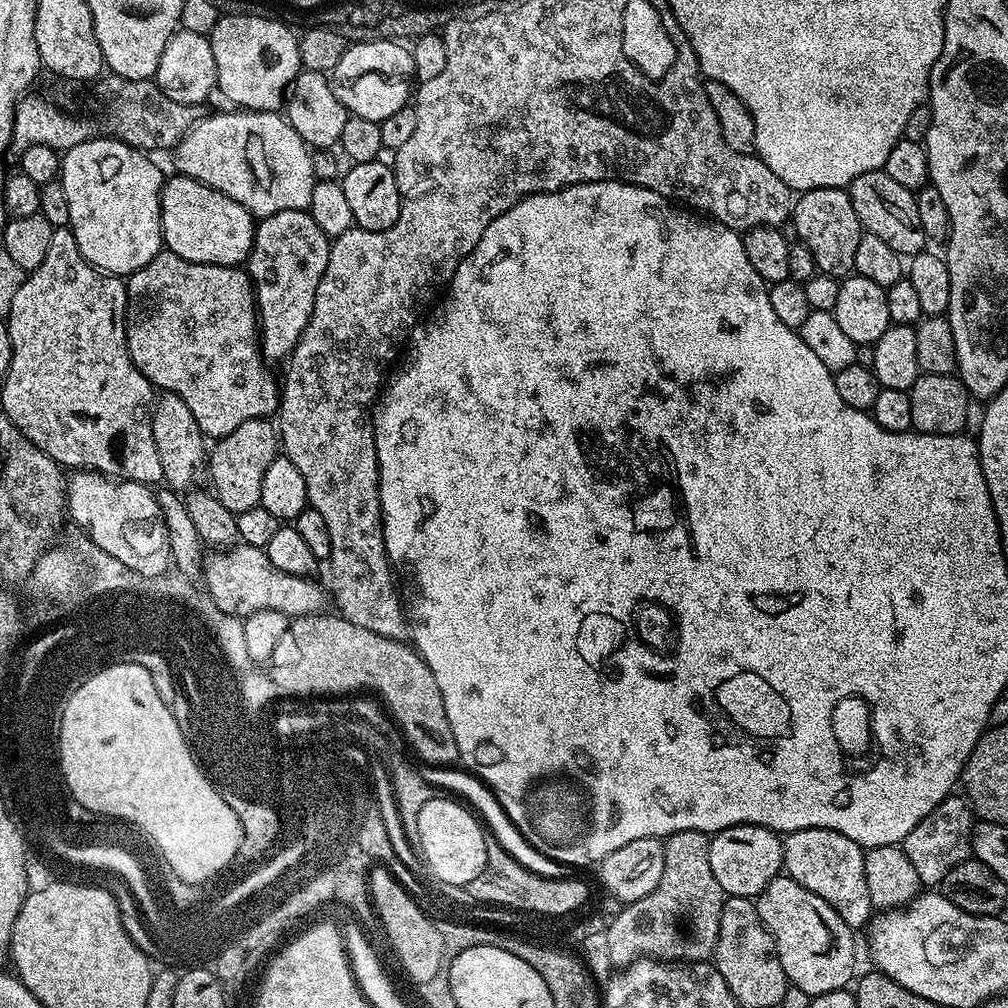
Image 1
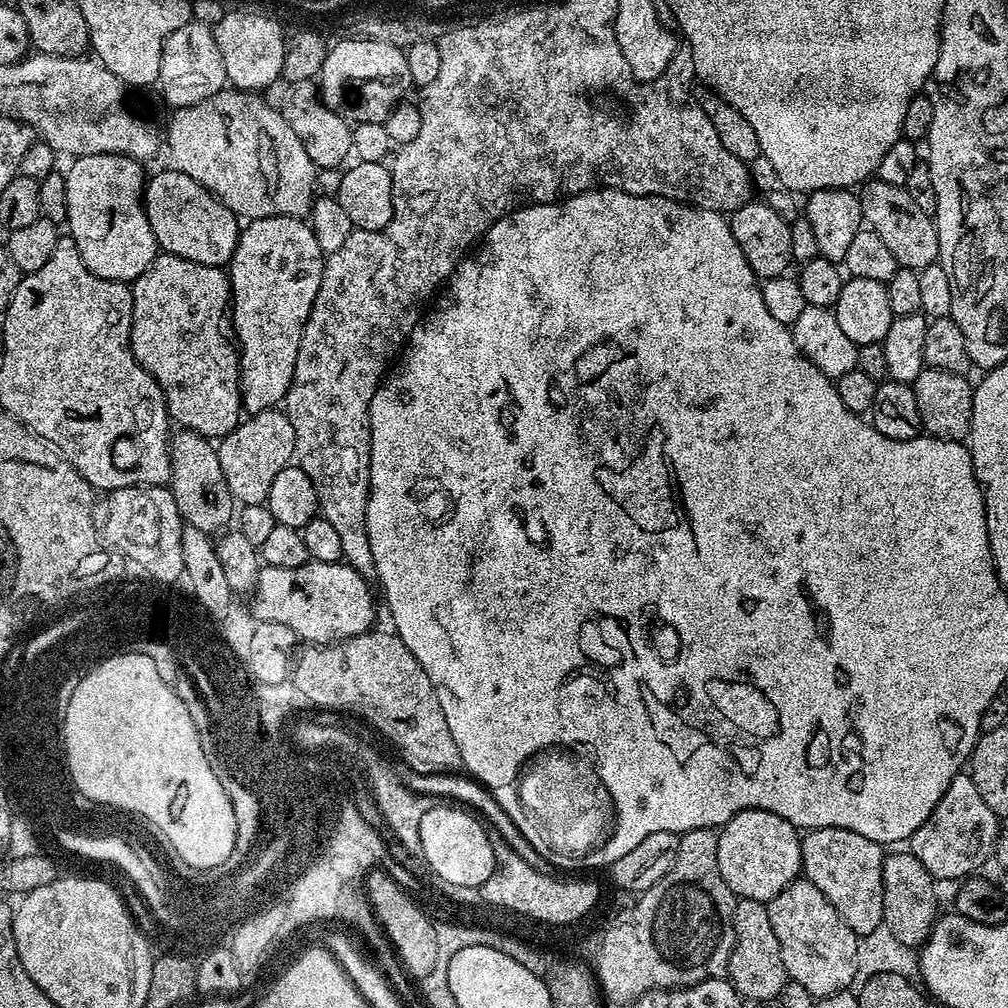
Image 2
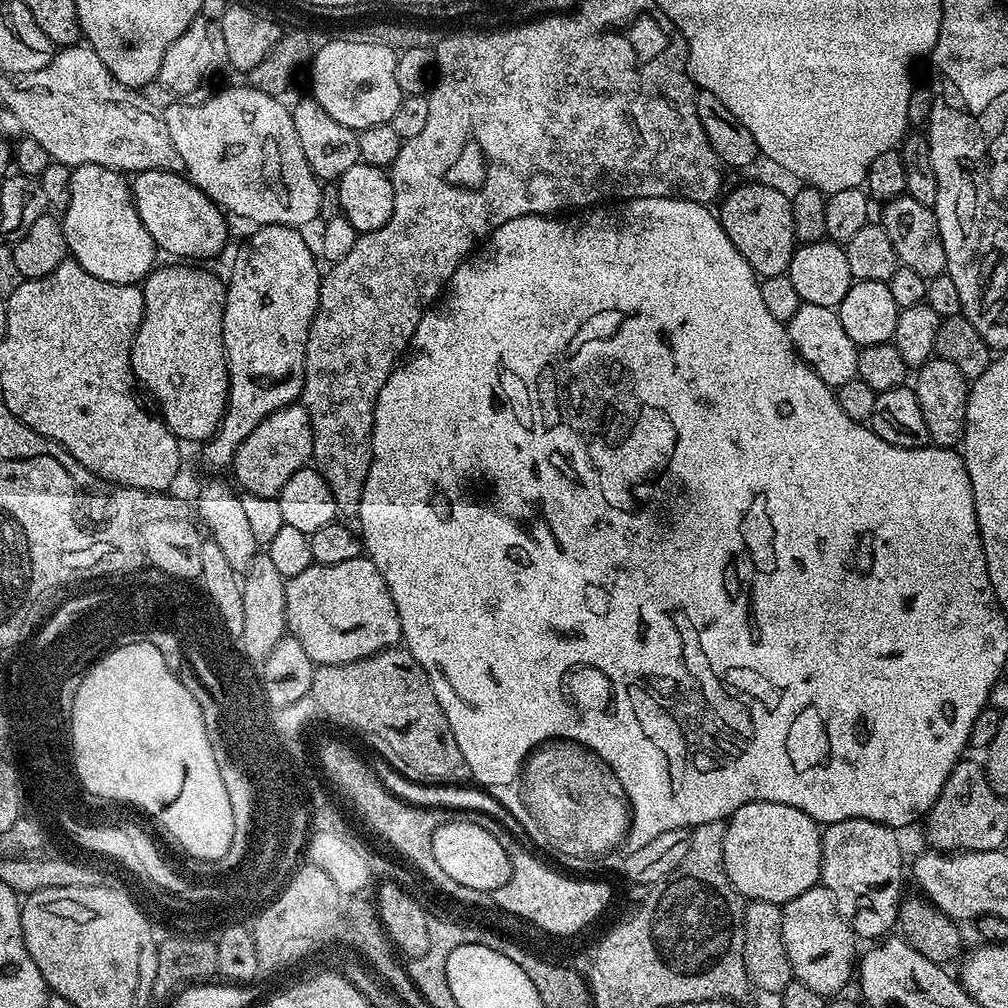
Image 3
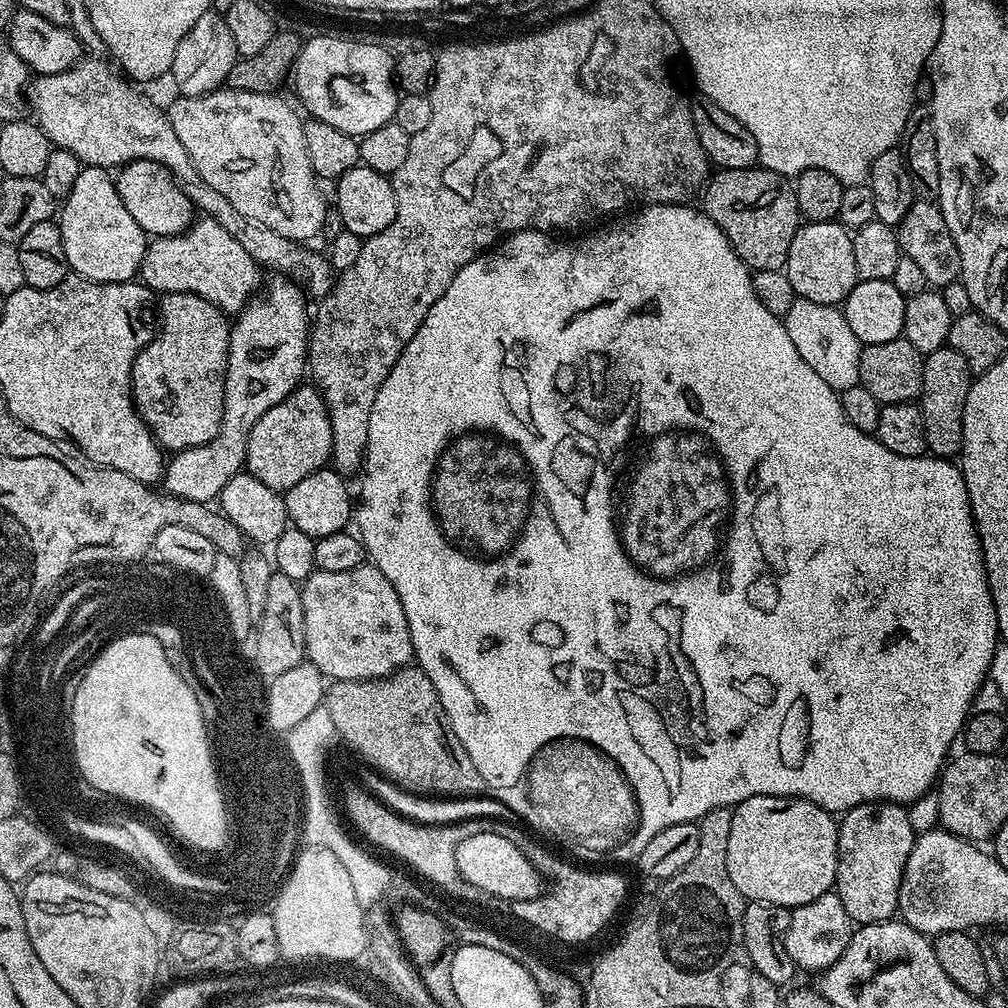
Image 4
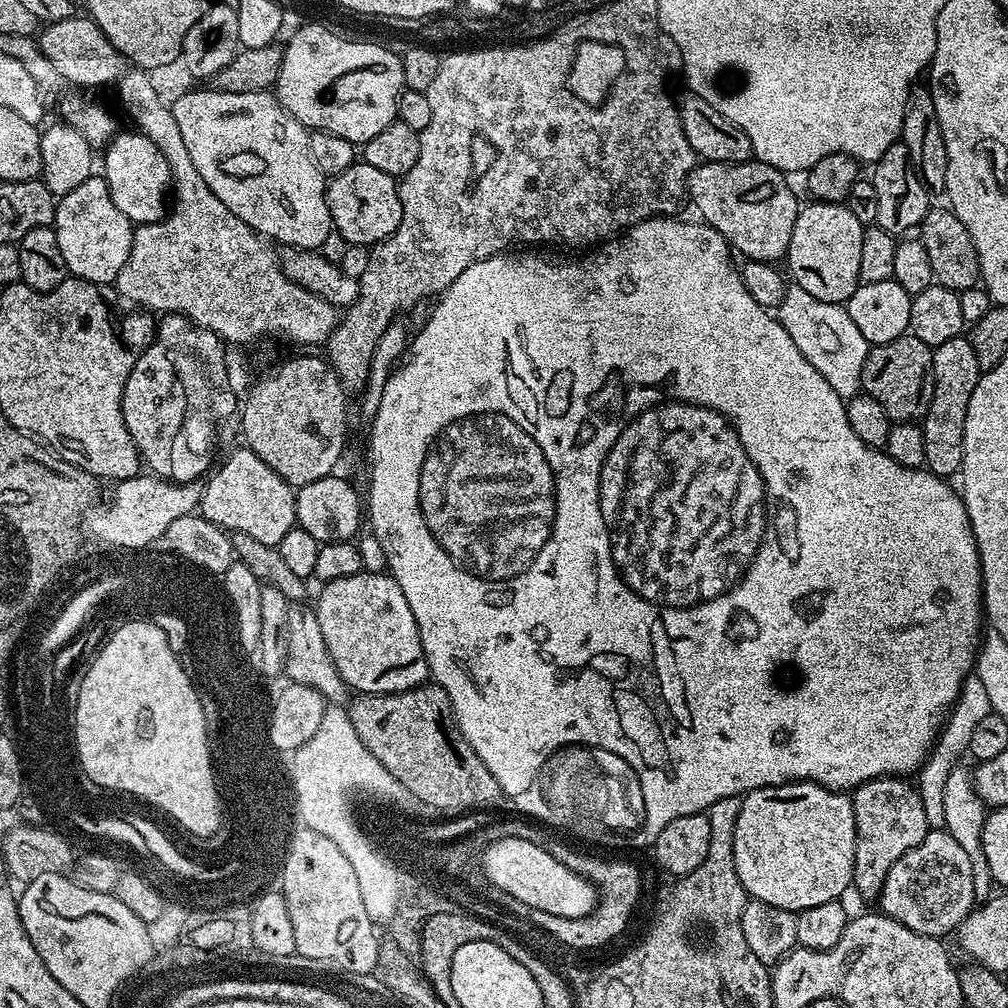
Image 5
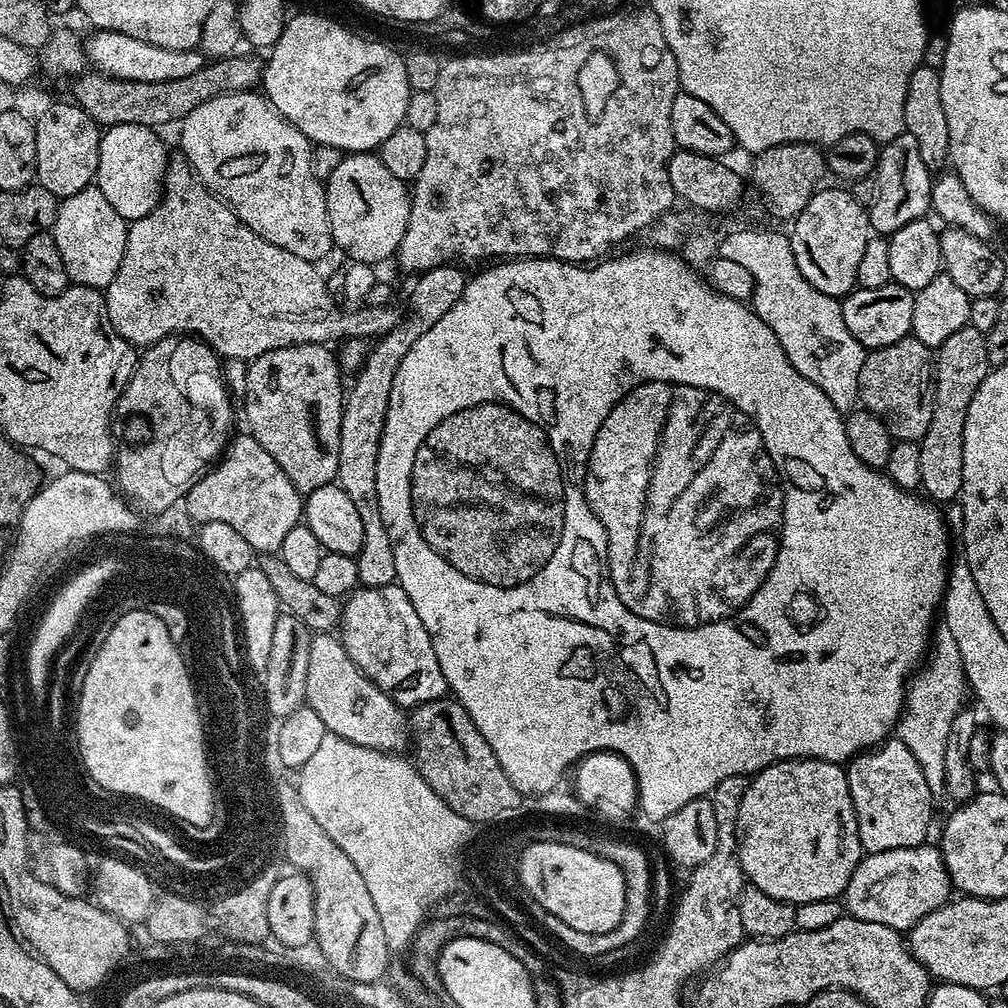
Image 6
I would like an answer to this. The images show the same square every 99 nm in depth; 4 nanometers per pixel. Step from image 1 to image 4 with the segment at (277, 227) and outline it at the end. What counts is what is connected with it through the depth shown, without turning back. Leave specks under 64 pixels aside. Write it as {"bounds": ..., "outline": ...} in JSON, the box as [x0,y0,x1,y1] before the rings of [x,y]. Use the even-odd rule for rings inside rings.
{"bounds":[162,274,310,504],"outline":[[[279,274],[271,278],[269,284],[267,281],[263,285],[264,297],[253,299],[231,325],[224,410],[218,434],[209,444],[177,452],[167,461],[162,485],[169,496],[203,504],[215,501],[226,482],[245,467],[250,430],[258,426],[258,418],[301,387],[300,379],[306,376],[308,362],[310,304],[308,308],[304,289],[293,280]]]}

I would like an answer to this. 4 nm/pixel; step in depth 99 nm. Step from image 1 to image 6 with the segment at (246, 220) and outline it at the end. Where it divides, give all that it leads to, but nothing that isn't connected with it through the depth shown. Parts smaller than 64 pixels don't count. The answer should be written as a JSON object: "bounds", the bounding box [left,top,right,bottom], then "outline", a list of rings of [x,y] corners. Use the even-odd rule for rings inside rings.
{"bounds":[94,124,170,222],"outline":[[[115,124],[102,136],[94,184],[106,194],[106,202],[129,222],[150,214],[162,195],[170,152],[156,135],[153,129],[141,124]]]}

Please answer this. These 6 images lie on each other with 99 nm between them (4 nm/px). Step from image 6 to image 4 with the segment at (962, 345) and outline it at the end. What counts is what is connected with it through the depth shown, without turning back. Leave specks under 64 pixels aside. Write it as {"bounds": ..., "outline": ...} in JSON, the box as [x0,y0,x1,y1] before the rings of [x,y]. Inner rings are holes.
{"bounds":[918,346,973,458],"outline":[[[945,346],[924,356],[922,390],[918,403],[920,413],[924,415],[926,442],[931,455],[937,458],[959,457],[962,446],[962,414],[966,406],[966,394],[970,394],[973,379],[970,366],[966,366],[966,358],[962,358],[958,350]]]}

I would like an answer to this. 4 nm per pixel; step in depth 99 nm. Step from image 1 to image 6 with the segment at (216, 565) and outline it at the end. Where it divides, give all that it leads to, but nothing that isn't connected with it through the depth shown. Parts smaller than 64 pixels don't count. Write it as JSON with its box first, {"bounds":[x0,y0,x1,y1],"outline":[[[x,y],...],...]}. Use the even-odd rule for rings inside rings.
{"bounds":[338,583,450,710],"outline":[[[397,583],[388,584],[384,588],[357,587],[342,604],[342,623],[338,628],[338,636],[342,641],[346,654],[362,670],[366,678],[370,678],[383,692],[391,696],[393,702],[405,710],[416,708],[431,700],[443,700],[450,689],[442,674],[442,666],[438,666],[438,654],[434,654],[434,646],[426,626],[422,626],[422,618],[418,618],[418,610],[406,598],[406,594]]]}

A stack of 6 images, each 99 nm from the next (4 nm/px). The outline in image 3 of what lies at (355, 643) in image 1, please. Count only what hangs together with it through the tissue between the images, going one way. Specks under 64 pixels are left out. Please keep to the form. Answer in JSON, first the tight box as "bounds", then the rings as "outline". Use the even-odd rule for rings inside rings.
{"bounds":[310,646,469,784],"outline":[[[403,646],[384,648],[349,664],[319,665],[312,673],[310,700],[320,707],[326,719],[333,720],[340,728],[357,732],[398,775],[416,784],[460,784],[469,779],[466,758],[462,758],[462,750],[458,750],[458,742],[454,742],[450,722],[446,722],[446,714],[442,706],[438,706],[438,698],[434,698],[430,678]],[[375,664],[384,664],[384,672],[375,672],[372,669]]]}

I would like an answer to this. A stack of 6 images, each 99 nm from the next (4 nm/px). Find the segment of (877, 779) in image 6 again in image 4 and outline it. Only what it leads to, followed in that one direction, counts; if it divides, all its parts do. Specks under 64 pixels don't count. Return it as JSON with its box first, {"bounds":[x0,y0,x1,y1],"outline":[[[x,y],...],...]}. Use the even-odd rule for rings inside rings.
{"bounds":[836,800,917,925],"outline":[[[871,800],[843,813],[838,820],[836,895],[842,898],[853,925],[881,924],[897,915],[898,890],[917,833],[911,828],[909,809],[888,800]]]}

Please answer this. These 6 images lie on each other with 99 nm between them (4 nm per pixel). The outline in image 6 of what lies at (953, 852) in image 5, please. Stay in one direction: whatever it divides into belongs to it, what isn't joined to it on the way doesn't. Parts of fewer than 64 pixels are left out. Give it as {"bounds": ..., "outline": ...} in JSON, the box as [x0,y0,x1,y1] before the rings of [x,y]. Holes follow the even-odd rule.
{"bounds":[842,842,954,934],"outline":[[[925,842],[919,848],[899,848],[865,855],[844,887],[842,904],[847,915],[862,922],[878,922],[904,934],[922,918],[947,904],[954,892],[939,847]]]}

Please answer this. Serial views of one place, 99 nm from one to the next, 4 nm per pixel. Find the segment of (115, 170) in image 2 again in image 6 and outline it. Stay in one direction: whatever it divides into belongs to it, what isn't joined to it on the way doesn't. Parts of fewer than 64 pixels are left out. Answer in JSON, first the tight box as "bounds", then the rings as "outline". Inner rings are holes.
{"bounds":[50,186,129,290],"outline":[[[89,186],[78,190],[78,194],[63,197],[59,201],[56,209],[56,223],[52,225],[50,231],[52,237],[58,242],[58,254],[62,254],[62,262],[66,262],[66,274],[72,284],[85,284],[91,288],[101,290],[107,289],[108,283],[114,278],[114,274],[118,274],[118,266],[122,266],[122,254],[126,254],[126,238],[128,237],[129,221],[122,218],[122,214],[118,214],[118,210],[114,210],[114,206],[110,206],[110,202],[106,202],[106,194],[102,194],[102,190],[95,186]]]}

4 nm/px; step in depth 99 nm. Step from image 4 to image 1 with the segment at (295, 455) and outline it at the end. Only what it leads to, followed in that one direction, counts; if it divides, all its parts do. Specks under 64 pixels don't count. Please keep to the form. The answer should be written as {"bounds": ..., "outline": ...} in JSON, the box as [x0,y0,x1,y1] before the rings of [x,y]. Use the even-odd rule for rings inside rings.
{"bounds":[208,418,282,513],"outline":[[[268,418],[242,422],[242,426],[238,426],[238,430],[230,430],[230,434],[219,437],[213,444],[216,445],[211,445],[210,448],[208,473],[210,475],[210,484],[212,480],[211,491],[218,498],[218,502],[222,502],[222,506],[226,506],[226,510],[235,513],[257,507],[262,498],[262,474],[266,474],[270,462],[274,462],[274,458],[282,448],[277,425]]]}

